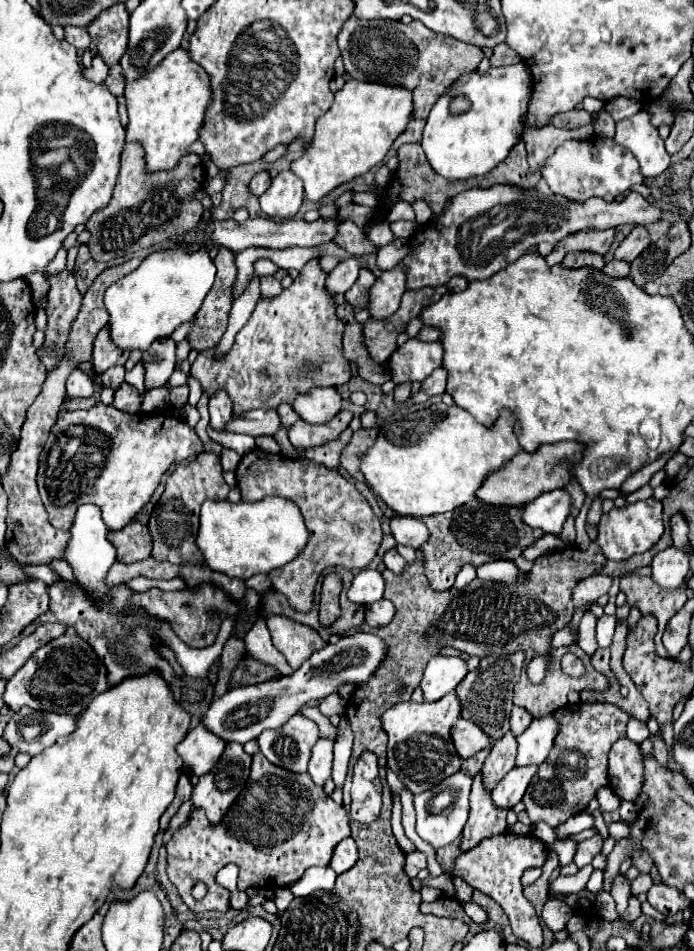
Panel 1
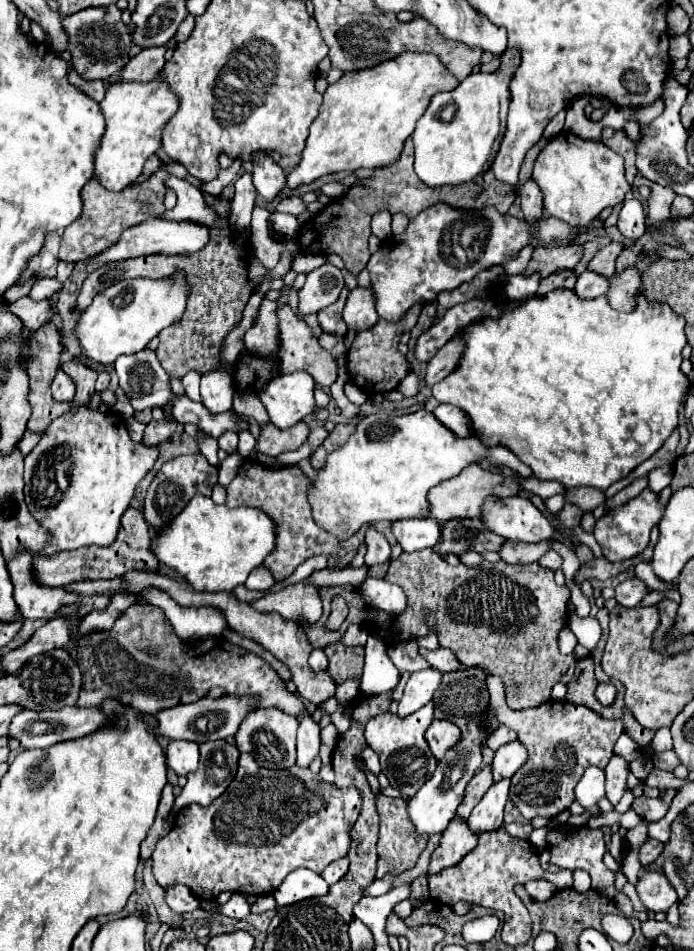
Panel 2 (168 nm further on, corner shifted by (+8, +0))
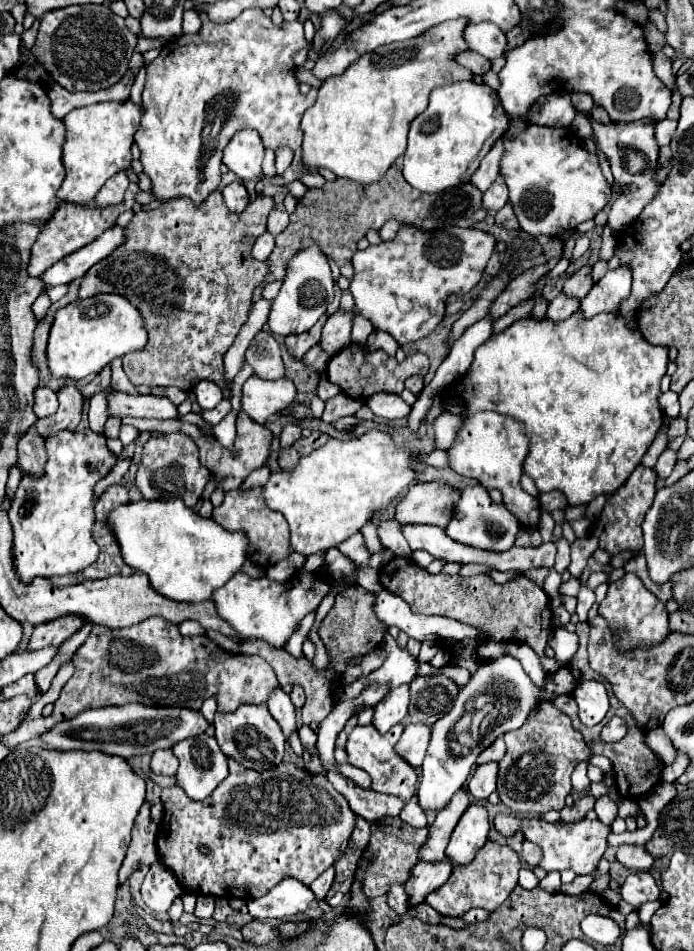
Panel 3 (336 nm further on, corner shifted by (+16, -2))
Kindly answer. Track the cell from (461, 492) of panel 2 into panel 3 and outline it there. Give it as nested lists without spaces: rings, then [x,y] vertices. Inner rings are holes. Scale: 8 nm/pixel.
[[[416,483],[398,501],[394,519],[400,525],[436,525],[445,528],[452,519],[456,499],[458,493],[446,483]]]

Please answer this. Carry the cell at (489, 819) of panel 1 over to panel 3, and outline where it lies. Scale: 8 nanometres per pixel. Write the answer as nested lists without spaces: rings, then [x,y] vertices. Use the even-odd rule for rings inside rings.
[[[448,859],[440,861],[440,863],[418,863],[412,873],[410,879],[404,883],[406,895],[408,895],[408,905],[416,907],[420,903],[424,903],[424,899],[428,897],[430,891],[436,891],[444,881],[448,881],[452,873],[452,867],[448,865]]]

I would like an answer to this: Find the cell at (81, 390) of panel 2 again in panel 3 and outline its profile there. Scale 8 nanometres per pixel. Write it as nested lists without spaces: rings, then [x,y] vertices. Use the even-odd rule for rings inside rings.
[[[74,385],[62,387],[58,391],[58,401],[60,401],[58,411],[54,415],[38,419],[34,423],[40,437],[48,439],[56,431],[64,431],[64,429],[66,431],[76,431],[76,427],[80,423],[80,415],[82,415],[82,405],[84,405],[84,399],[80,399],[80,397],[82,397],[82,393]]]

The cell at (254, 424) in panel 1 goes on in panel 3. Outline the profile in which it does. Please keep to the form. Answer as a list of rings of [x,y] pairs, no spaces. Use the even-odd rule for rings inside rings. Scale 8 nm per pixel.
[[[110,393],[108,395],[108,417],[146,417],[146,419],[174,419],[178,415],[176,405],[172,405],[166,397],[156,395],[124,395]]]

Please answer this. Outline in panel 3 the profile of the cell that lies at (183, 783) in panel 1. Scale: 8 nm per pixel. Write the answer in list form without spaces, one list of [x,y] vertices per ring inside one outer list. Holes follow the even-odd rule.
[[[144,803],[132,829],[132,841],[128,845],[128,853],[124,857],[124,865],[118,873],[118,883],[122,885],[132,871],[136,871],[140,865],[152,865],[158,859],[156,853],[156,831],[158,825],[150,821],[150,805]]]

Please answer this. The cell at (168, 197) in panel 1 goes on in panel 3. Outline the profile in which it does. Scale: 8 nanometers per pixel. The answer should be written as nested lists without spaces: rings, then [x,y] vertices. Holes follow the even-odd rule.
[[[130,183],[130,187],[126,189],[126,195],[124,195],[124,201],[118,205],[112,205],[112,207],[106,207],[106,209],[88,209],[88,207],[82,207],[82,205],[76,205],[76,203],[62,203],[56,211],[56,215],[42,227],[36,243],[32,245],[32,255],[30,255],[30,263],[28,263],[28,275],[32,277],[40,277],[52,263],[60,261],[62,257],[82,249],[84,245],[92,243],[102,231],[114,227],[114,221],[120,213],[132,209],[136,203],[134,203],[134,195],[138,191],[138,185],[136,183]]]

